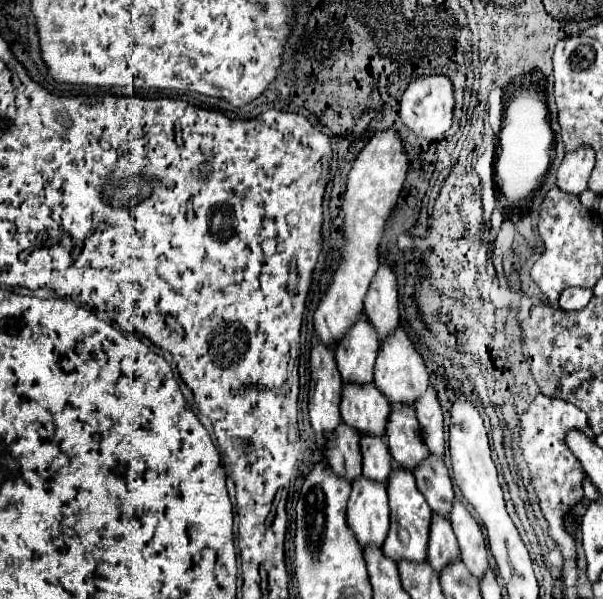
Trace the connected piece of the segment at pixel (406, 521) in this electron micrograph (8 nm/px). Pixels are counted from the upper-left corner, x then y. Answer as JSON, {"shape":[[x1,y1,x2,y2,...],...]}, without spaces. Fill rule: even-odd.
{"shape":[[396,469,390,475,390,481,386,485,388,489,388,499,390,499,390,533,384,541,382,551,386,557,390,557,394,563,396,561,414,561,414,563,424,563,426,561,426,549,428,549,428,539,430,539,430,521,432,521,432,511,422,497,422,493,416,487,414,475,406,473,404,469],[400,531,408,533,408,541,400,541]]}

